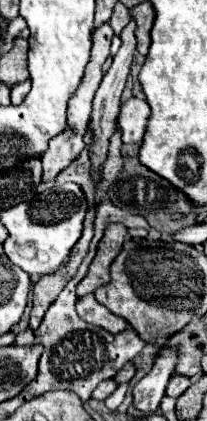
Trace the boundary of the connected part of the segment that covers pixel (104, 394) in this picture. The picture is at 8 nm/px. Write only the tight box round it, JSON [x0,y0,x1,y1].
[92,380,116,400]

